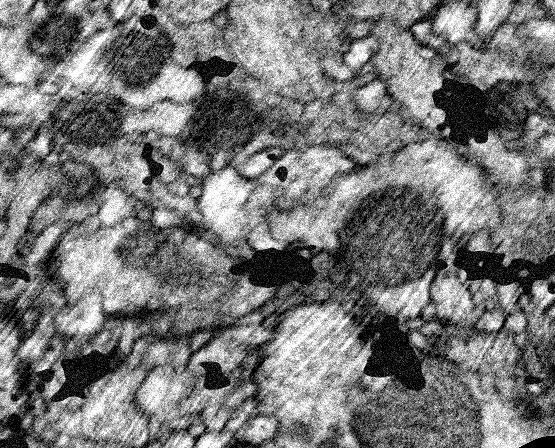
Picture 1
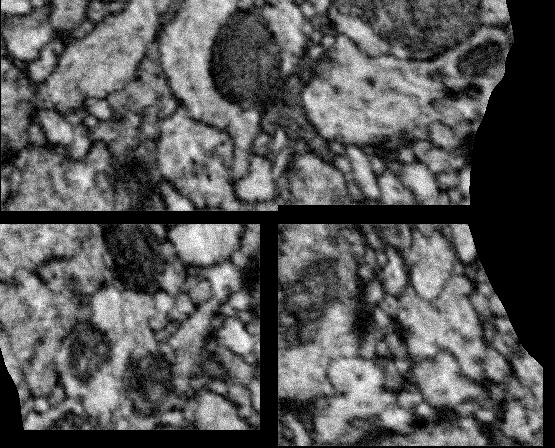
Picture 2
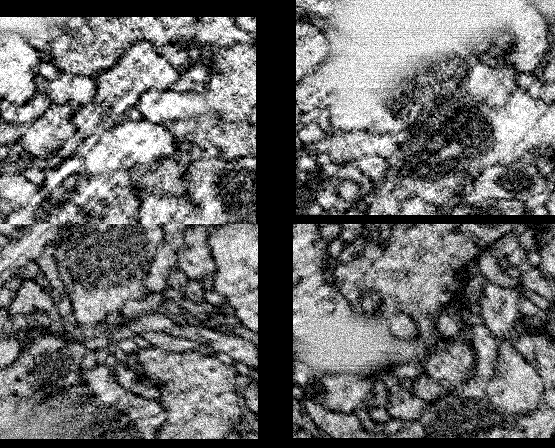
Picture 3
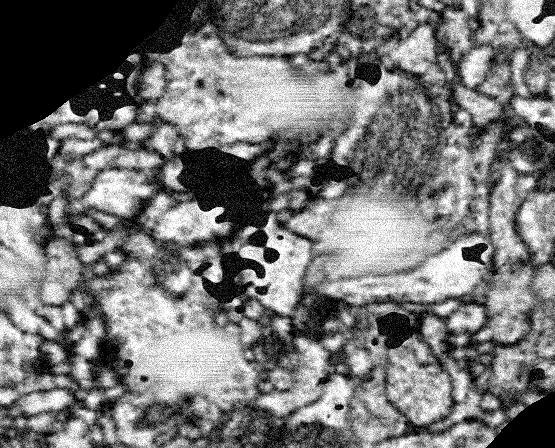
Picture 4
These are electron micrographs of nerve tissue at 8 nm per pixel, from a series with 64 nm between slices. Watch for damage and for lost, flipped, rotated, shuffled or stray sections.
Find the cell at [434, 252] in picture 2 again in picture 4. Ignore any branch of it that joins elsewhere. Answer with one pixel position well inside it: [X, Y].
[119, 191]

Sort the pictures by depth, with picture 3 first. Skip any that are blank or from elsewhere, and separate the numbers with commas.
3, 4, 1, 2

